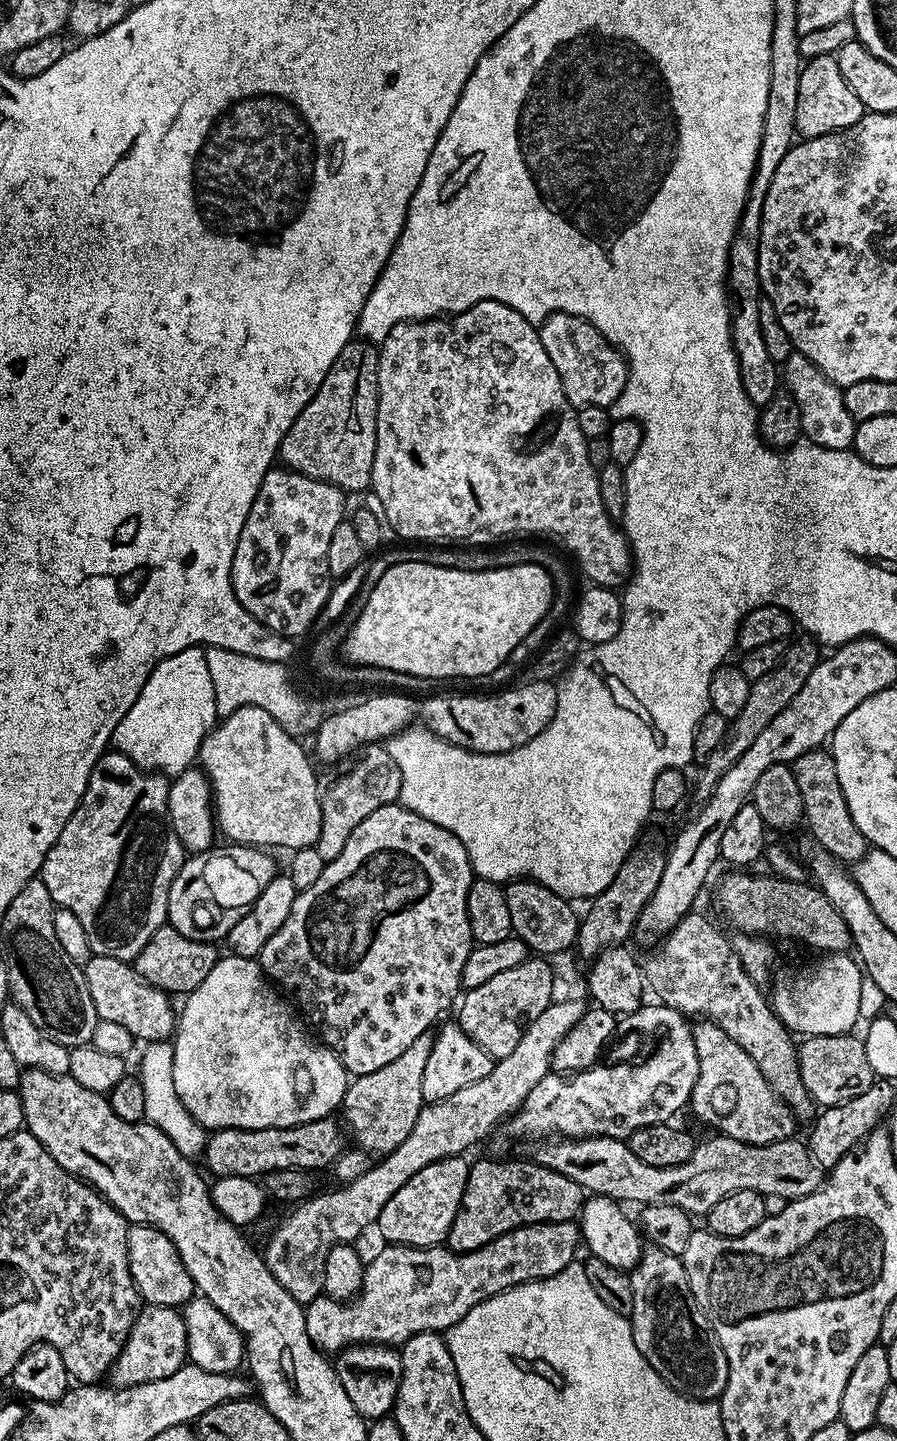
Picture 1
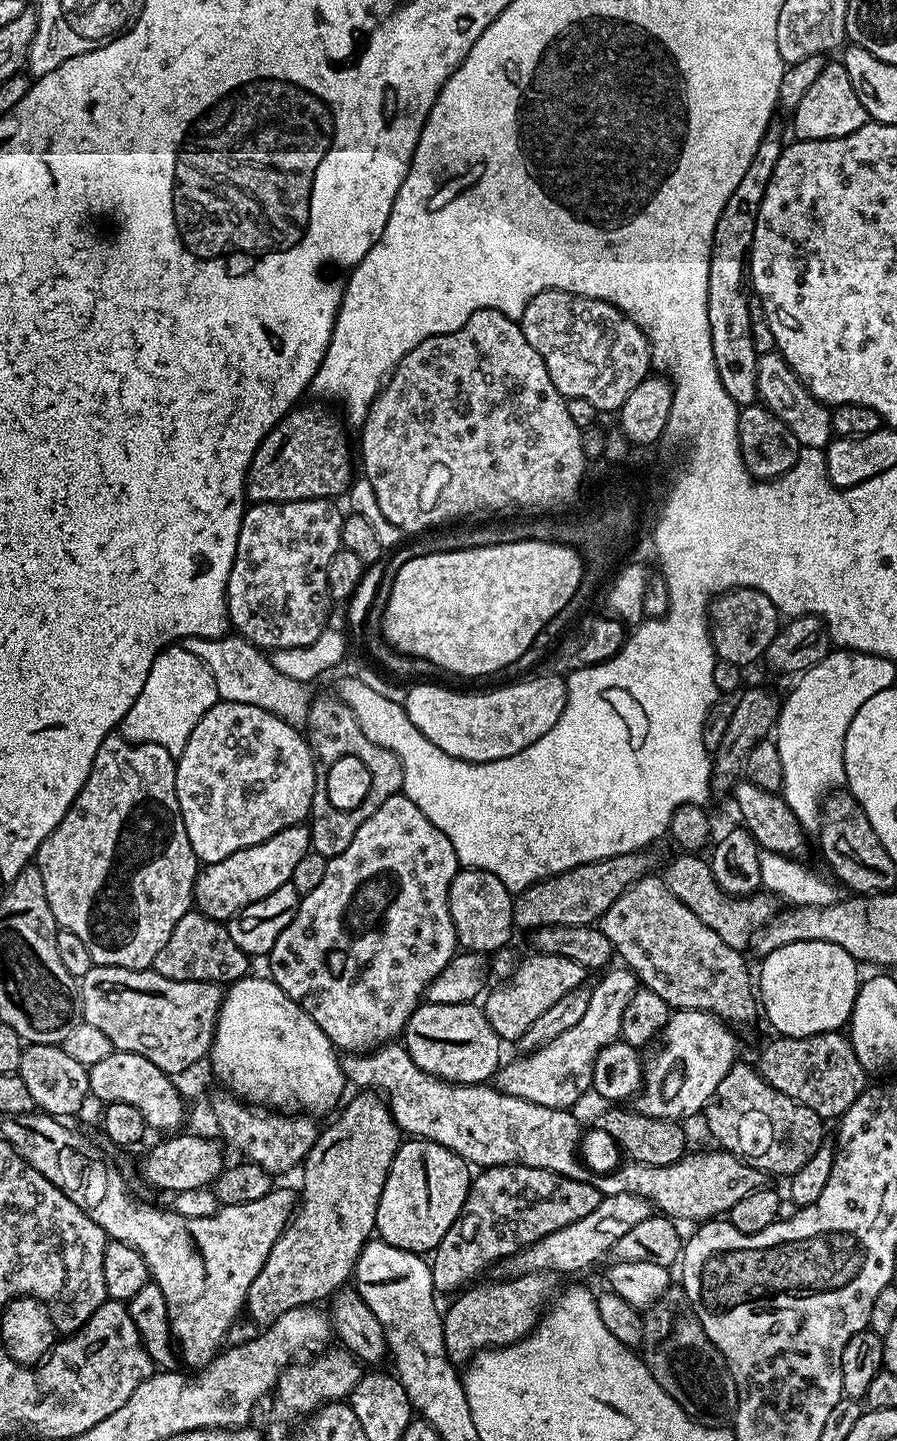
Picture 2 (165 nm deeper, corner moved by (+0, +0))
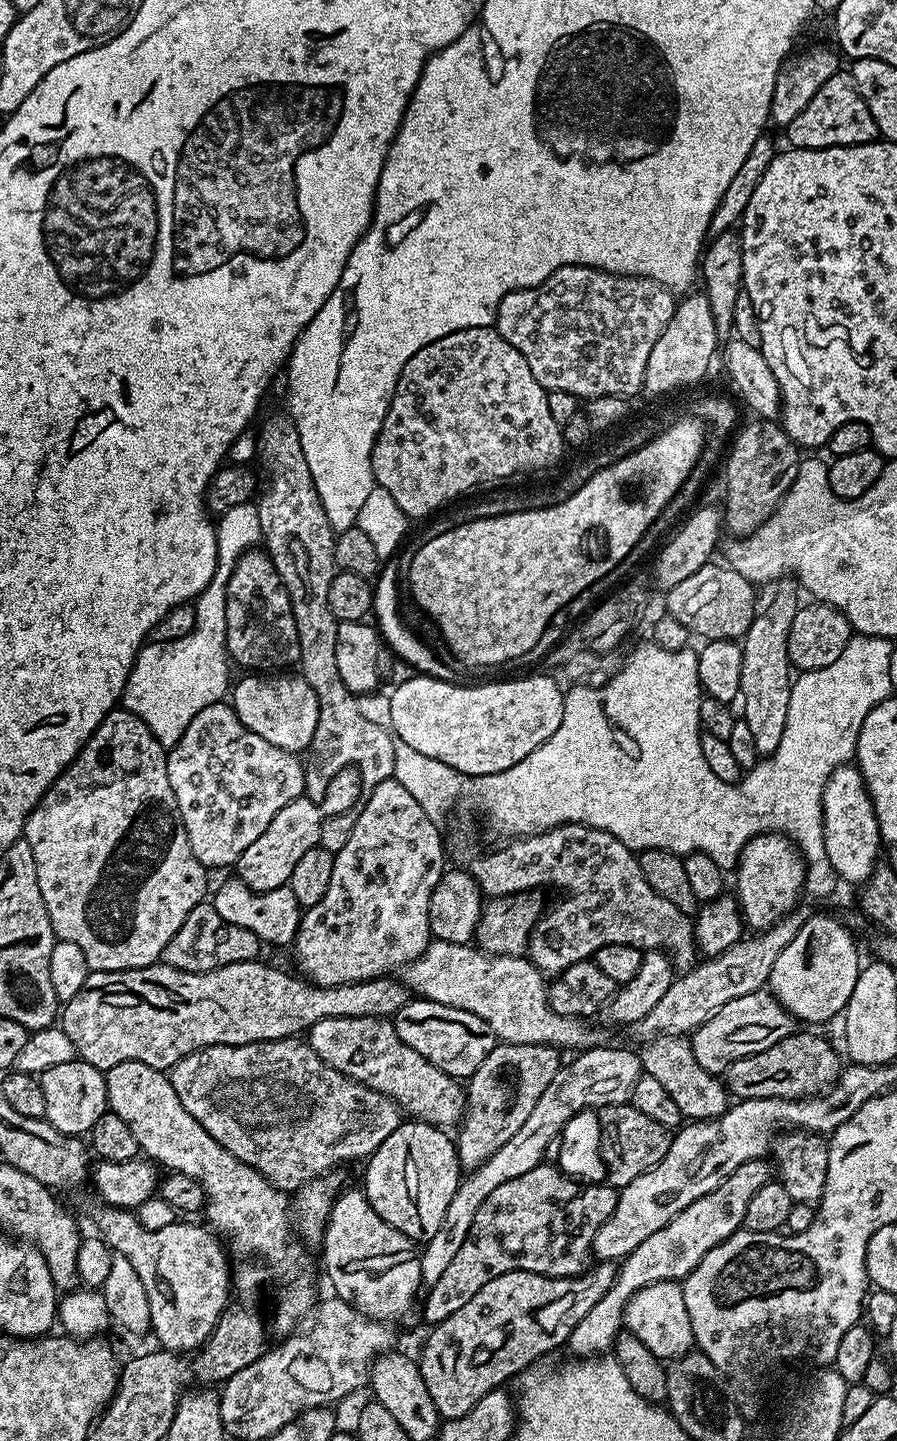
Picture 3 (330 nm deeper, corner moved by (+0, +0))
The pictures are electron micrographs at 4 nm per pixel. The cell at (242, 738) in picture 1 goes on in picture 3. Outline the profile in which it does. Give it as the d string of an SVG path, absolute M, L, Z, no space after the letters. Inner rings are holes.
M228 702L211 704L206 706L206 710L194 714L194 722L186 726L186 734L182 734L182 738L178 738L176 745L168 752L168 773L190 850L194 850L194 858L198 858L198 862L208 870L220 868L223 864L235 865L242 850L246 850L250 842L262 838L262 830L274 822L274 814L278 814L282 806L305 795L301 757L295 752L272 746L266 738L251 732Z

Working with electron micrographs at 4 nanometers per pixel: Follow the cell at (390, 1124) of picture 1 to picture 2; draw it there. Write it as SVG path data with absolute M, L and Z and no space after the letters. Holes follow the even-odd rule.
M360 1090L355 1095L348 1105L345 1103L339 1109L340 1117L325 1132L323 1129L317 1135L314 1146L308 1151L308 1157L302 1165L304 1185L298 1188L298 1207L292 1213L286 1230L282 1230L278 1242L274 1242L274 1250L270 1250L262 1270L258 1270L258 1278L254 1278L250 1286L246 1312L260 1326L271 1325L272 1321L286 1314L286 1310L316 1306L321 1303L319 1300L339 1293L347 1285L344 1284L347 1280L349 1283L350 1277L356 1271L356 1259L376 1232L376 1215L378 1202L382 1198L382 1186L386 1186L394 1154L400 1149L402 1133L394 1122L387 1103L377 1093Z

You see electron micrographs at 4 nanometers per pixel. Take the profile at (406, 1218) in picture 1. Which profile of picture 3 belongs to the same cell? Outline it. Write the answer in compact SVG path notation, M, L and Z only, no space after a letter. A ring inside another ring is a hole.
M409 1119L367 1157L362 1191L376 1213L390 1226L417 1242L434 1238L462 1179L453 1137L443 1128Z

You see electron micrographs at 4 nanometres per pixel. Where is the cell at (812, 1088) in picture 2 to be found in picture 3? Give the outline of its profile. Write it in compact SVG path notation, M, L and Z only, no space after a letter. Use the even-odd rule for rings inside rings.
M794 1030L786 1038L782 1038L782 1042L774 1042L774 1046L770 1046L770 1050L758 1050L758 1054L750 1054L746 1058L738 1058L733 1062L728 1069L722 1073L722 1083L725 1088L728 1089L729 1097L736 1100L757 1100L758 1098L782 1098L783 1100L800 1100L803 1096L818 1096L822 1092L827 1092L831 1088L832 1083L840 1077L842 1071L842 1063L840 1064L840 1056L836 1053L836 1048L827 1040L824 1036L819 1036L819 1031L816 1030L804 1030L808 1032L800 1032L800 1030Z

